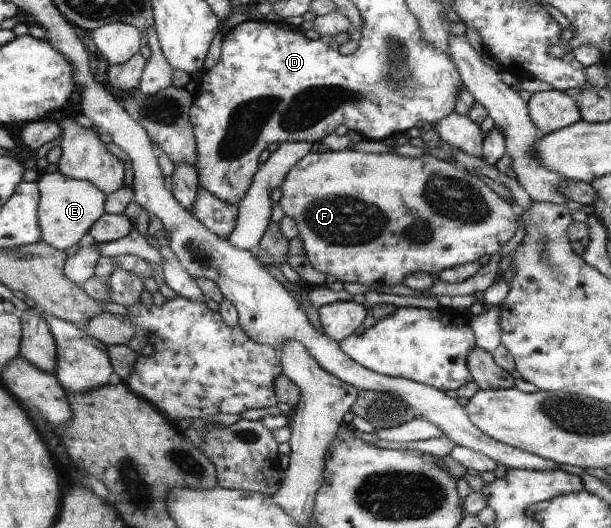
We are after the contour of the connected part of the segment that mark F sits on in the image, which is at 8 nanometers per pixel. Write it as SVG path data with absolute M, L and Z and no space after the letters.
M353 149L341 151L330 150L320 152L311 151L307 156L299 160L299 164L289 170L285 180L281 182L281 198L279 203L285 212L285 216L293 218L297 222L299 238L303 240L304 250L309 262L317 271L325 275L337 277L337 281L357 282L370 287L370 291L378 291L381 286L396 286L402 284L409 274L427 272L440 273L441 270L451 269L455 266L475 262L485 255L490 257L501 251L517 232L517 211L515 206L506 201L499 193L495 194L485 180L479 180L479 176L471 176L471 173L463 174L463 168L455 168L455 164L436 158L430 154L419 157L403 156L396 152L383 152L383 154L365 153Z

